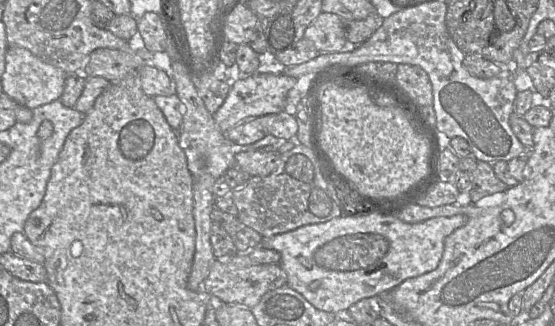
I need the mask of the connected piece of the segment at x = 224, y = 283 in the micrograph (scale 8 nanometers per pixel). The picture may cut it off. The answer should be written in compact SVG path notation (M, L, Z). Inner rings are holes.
M243 253L226 259L215 258L203 282L202 290L219 303L252 308L265 293L284 285L287 285L287 274L280 263L255 264L247 253Z

